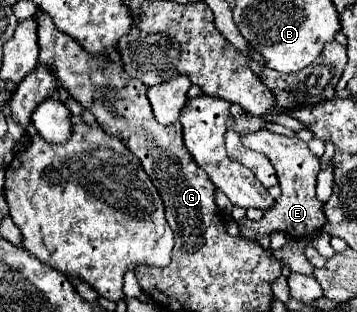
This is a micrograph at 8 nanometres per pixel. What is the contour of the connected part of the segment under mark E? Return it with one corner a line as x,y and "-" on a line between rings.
265,129
243,135
243,145
255,151
261,151
269,157
271,165
277,171
277,179
281,185
281,197
277,199
275,207
265,211
261,221
239,221
239,227
247,239
257,239
257,235
271,235
275,231
287,233
289,237
311,237
315,231
319,231
325,225
325,213
323,205
315,195
317,185
317,173
319,173
319,159
309,151
307,143
297,137
283,137
277,133
269,133

